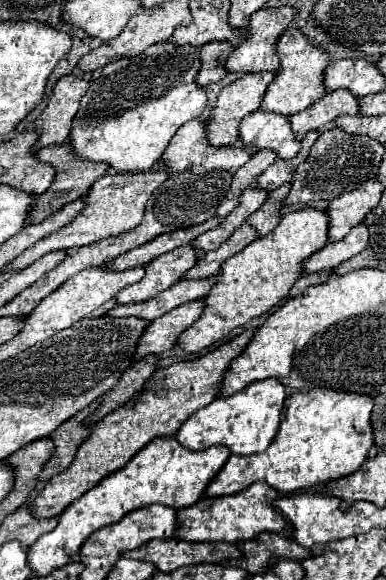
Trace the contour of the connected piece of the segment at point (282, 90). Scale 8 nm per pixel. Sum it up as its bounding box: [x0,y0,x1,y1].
[260,28,328,116]

